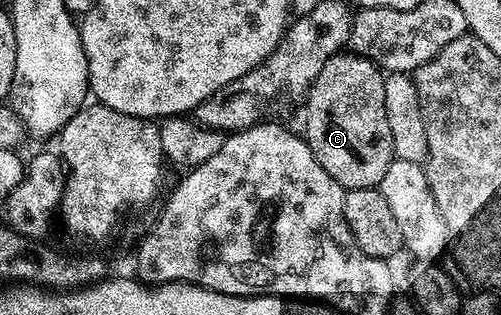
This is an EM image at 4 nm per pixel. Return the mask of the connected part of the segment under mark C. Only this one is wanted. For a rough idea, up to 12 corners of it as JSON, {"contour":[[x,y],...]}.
{"contour":[[353,51],[320,67],[304,136],[343,189],[396,160],[384,73]]}

